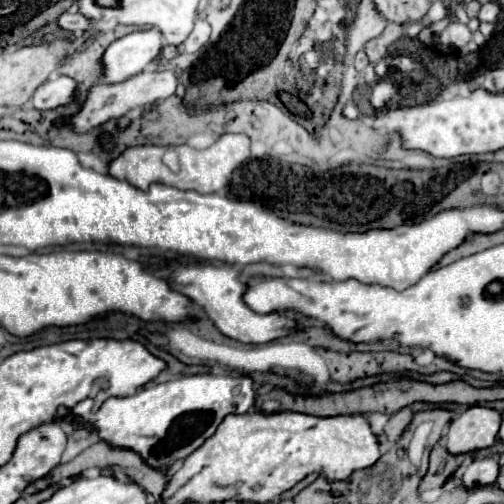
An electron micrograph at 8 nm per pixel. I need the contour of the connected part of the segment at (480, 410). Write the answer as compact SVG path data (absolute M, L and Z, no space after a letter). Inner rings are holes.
M472 405L452 421L448 429L448 451L470 453L476 449L492 447L498 441L502 413L490 407Z

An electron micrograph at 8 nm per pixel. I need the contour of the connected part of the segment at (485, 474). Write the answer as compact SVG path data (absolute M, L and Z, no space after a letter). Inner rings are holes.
M482 457L482 459L474 459L468 465L462 481L466 489L472 489L478 485L496 483L496 477L498 477L498 461L494 457Z

